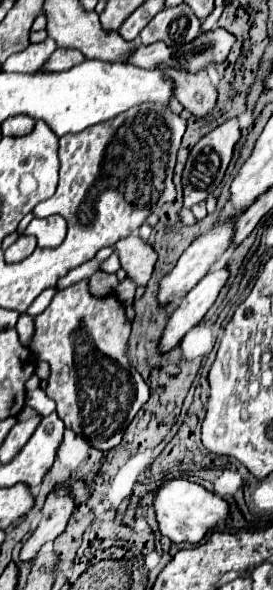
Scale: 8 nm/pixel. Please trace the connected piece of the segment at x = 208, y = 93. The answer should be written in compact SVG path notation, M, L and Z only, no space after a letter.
M164 69L168 77L176 81L176 99L188 109L196 119L206 119L216 107L218 91L210 83L208 73L174 73L174 69Z

